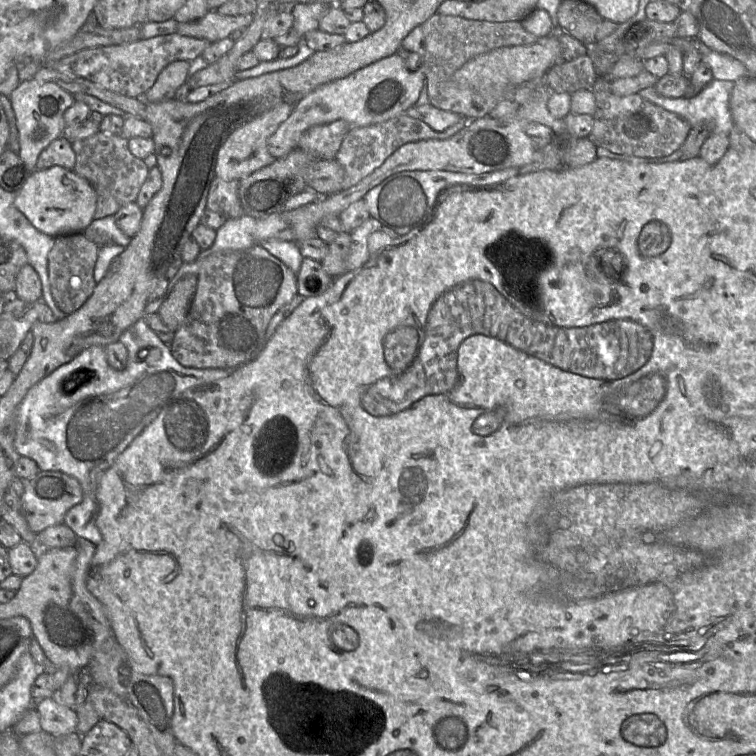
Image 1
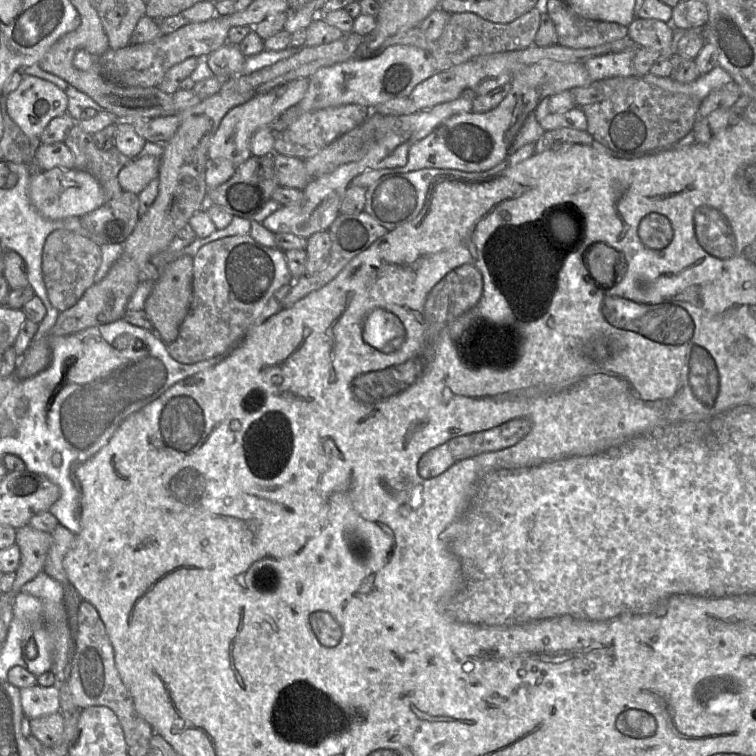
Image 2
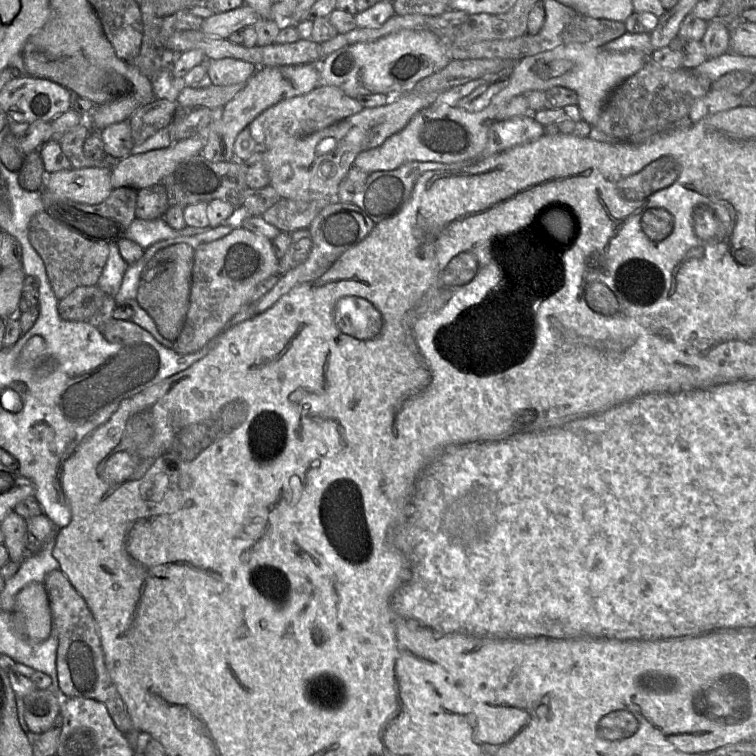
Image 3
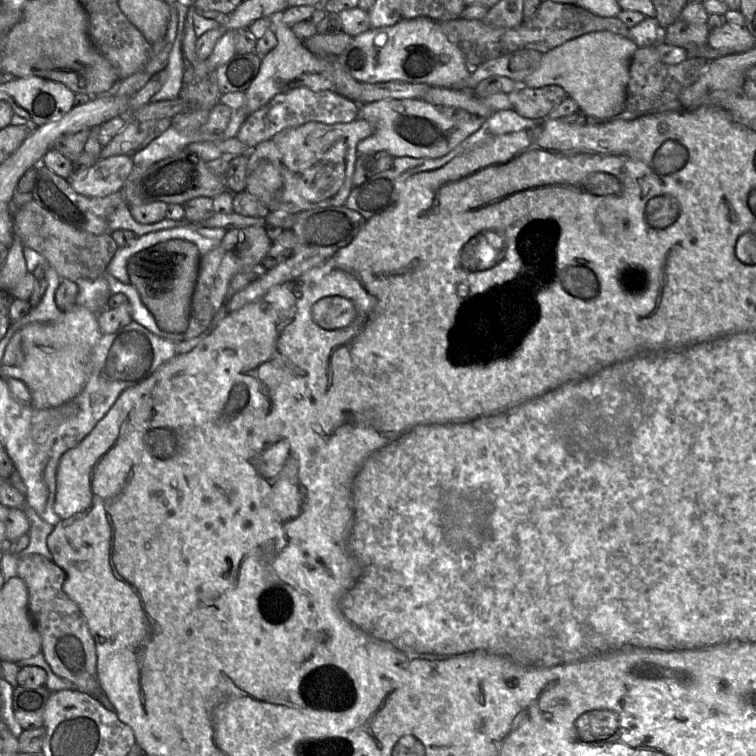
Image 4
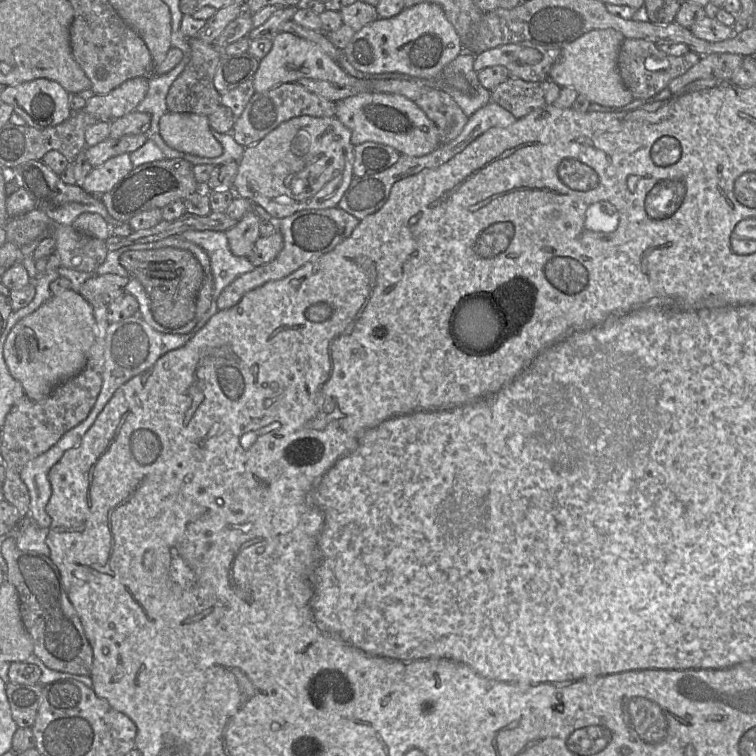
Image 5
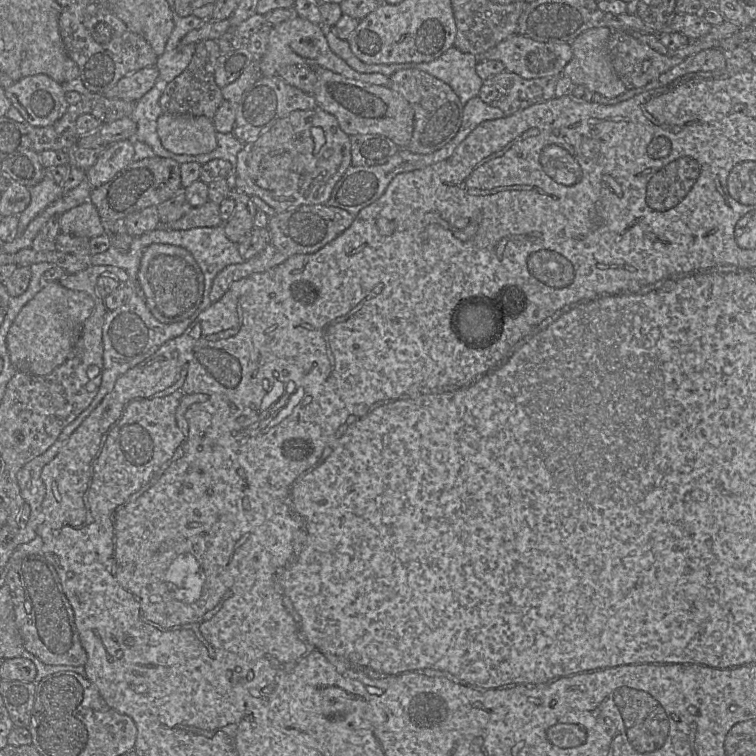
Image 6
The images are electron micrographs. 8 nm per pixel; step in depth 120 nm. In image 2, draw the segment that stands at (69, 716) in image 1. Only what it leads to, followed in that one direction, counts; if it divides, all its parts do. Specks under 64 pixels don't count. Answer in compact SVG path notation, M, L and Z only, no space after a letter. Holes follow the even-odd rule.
M39 685L21 688L21 705L25 717L35 719L59 712L60 700L58 687Z

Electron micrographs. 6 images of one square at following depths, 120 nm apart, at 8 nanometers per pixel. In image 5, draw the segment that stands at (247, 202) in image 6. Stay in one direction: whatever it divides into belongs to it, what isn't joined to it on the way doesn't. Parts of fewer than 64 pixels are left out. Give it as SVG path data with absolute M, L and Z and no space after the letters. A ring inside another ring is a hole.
M252 209L238 223L227 230L226 236L231 252L235 256L248 257L260 235L260 216Z

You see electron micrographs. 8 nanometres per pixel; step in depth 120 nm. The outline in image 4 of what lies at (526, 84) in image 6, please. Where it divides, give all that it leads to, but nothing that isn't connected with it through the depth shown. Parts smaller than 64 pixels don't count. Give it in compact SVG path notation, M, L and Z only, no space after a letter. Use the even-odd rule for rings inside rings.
M518 85L508 93L509 100L519 115L535 120L542 120L559 106L568 96L558 85L547 85L540 88L530 88Z

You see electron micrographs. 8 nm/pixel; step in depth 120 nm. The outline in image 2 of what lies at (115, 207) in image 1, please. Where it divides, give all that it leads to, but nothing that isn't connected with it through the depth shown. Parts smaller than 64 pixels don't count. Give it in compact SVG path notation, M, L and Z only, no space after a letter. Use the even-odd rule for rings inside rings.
M78 122L69 131L64 143L74 156L74 168L91 174L99 182L105 202L122 194L118 174L133 158L125 156L114 146L107 151L100 150L92 135L84 132Z

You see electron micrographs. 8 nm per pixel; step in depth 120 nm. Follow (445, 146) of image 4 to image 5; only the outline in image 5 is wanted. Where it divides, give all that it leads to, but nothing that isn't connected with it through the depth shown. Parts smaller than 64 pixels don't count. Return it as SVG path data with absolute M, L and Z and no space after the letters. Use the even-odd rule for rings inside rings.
M365 92L336 103L337 117L351 131L351 143L377 142L396 149L401 155L424 156L440 146L435 124L415 101L387 92Z

